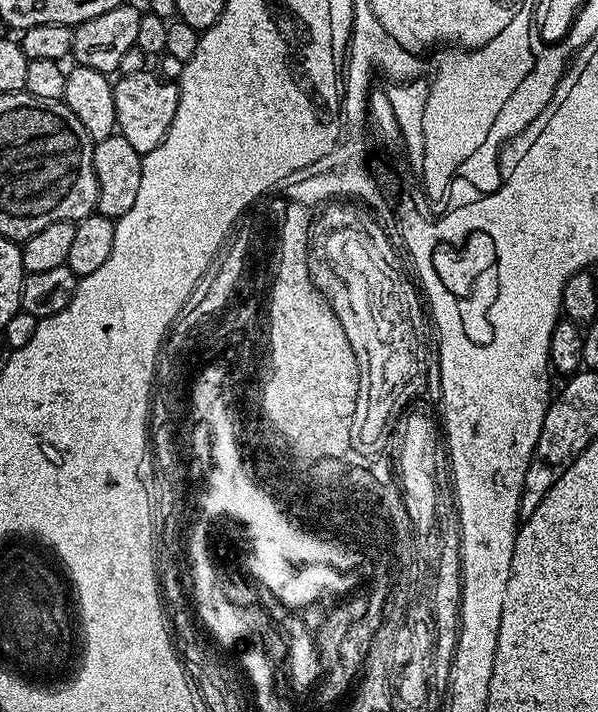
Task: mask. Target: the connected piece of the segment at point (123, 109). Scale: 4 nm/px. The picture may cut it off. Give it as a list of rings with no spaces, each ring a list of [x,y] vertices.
[[[151,70],[123,74],[119,79],[112,86],[118,135],[126,138],[126,142],[130,142],[130,146],[142,154],[154,150],[158,142],[162,142],[166,130],[170,130],[170,122],[174,122],[180,89],[175,83],[167,84],[159,80]]]

